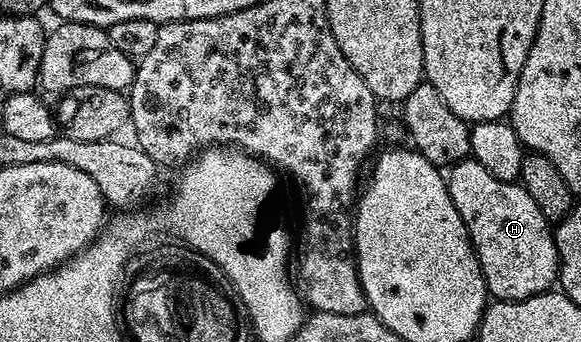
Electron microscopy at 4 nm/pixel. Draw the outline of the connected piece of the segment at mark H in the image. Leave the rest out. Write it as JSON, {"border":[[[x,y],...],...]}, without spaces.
{"border":[[[473,159],[449,166],[446,186],[464,219],[470,246],[478,256],[486,291],[499,301],[523,301],[547,292],[558,281],[558,252],[551,222],[518,181],[501,181]]]}

